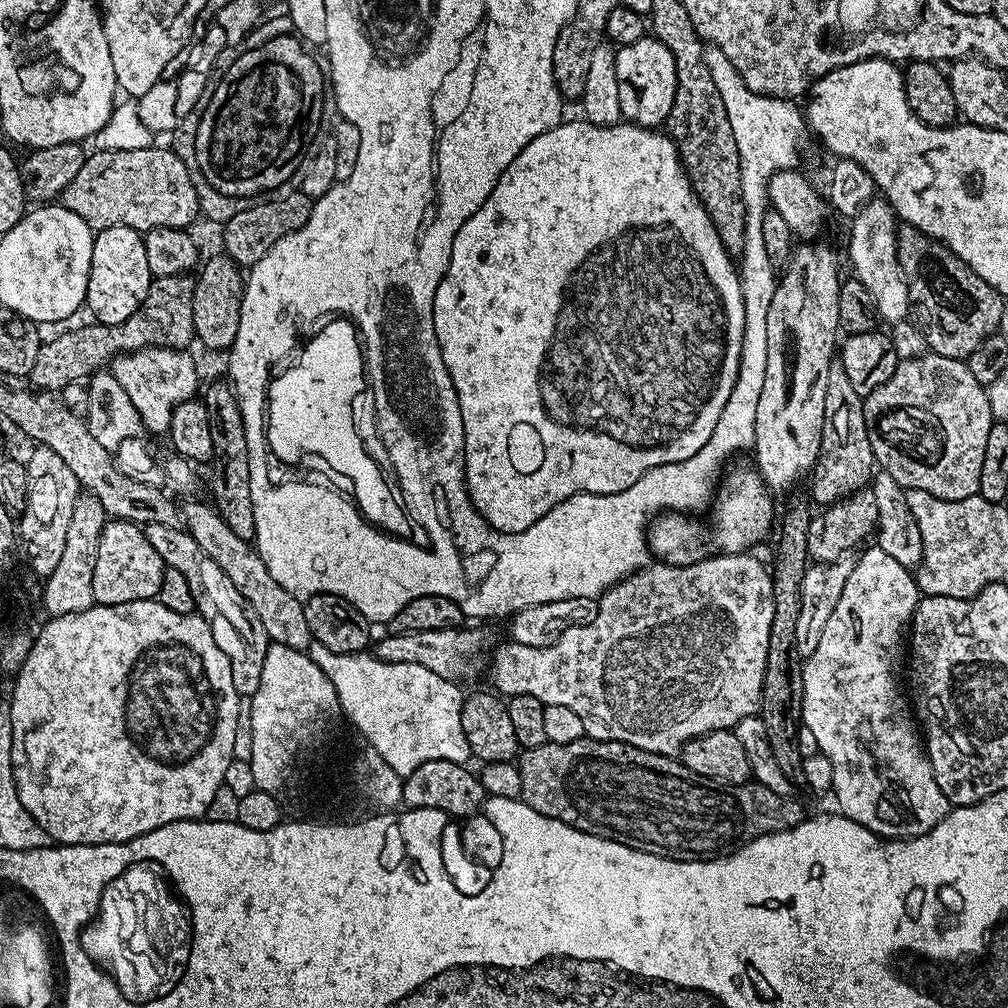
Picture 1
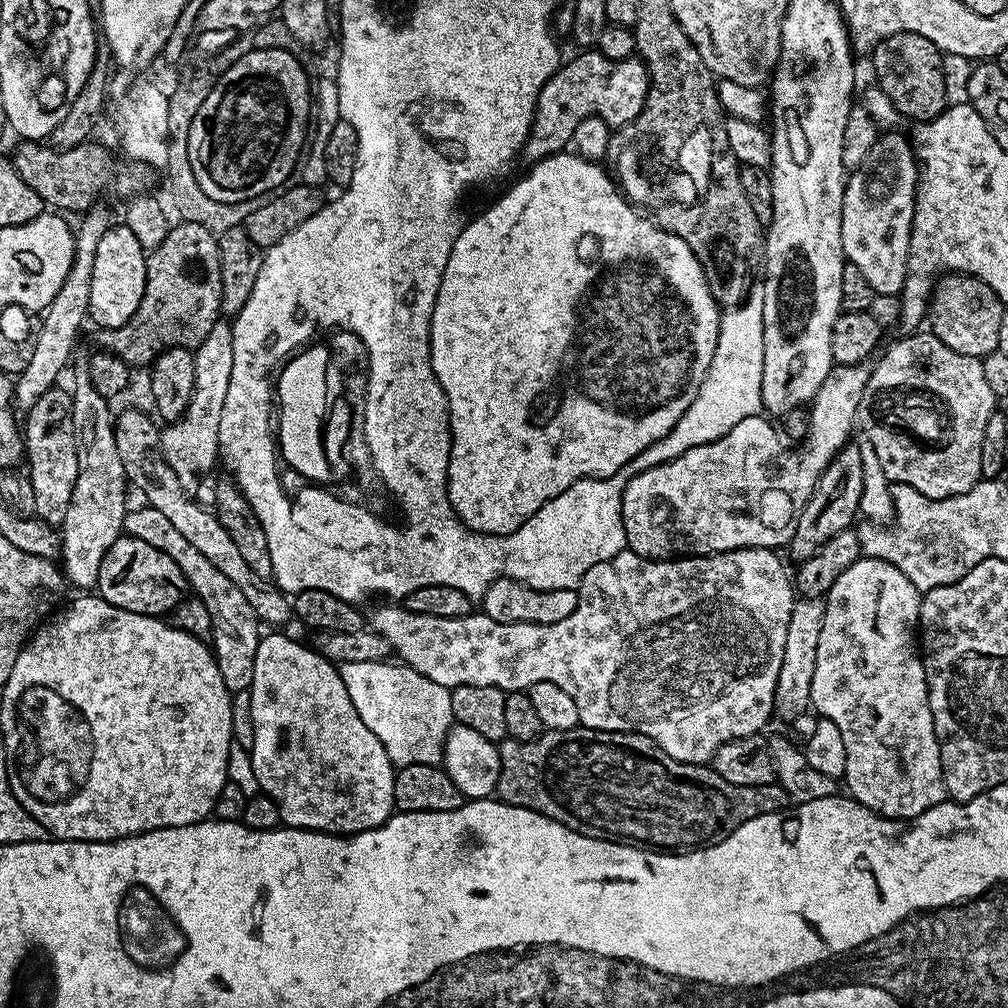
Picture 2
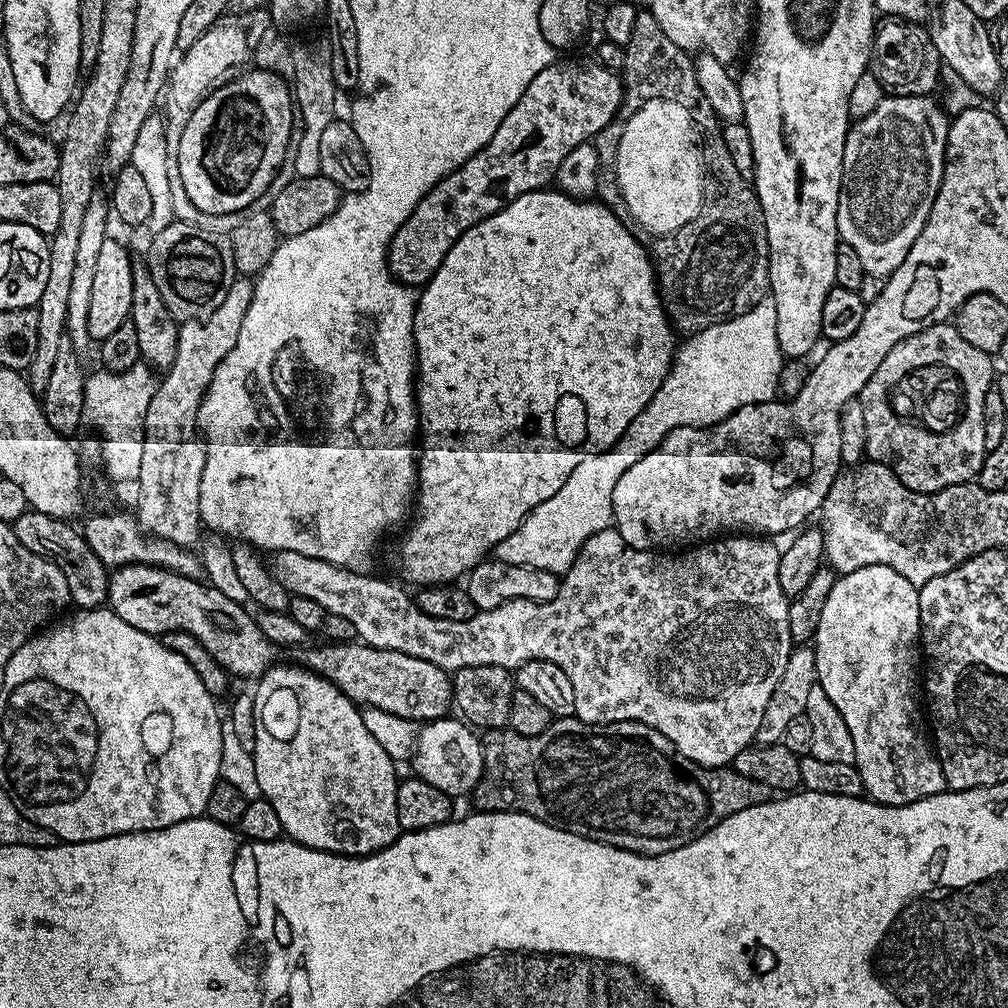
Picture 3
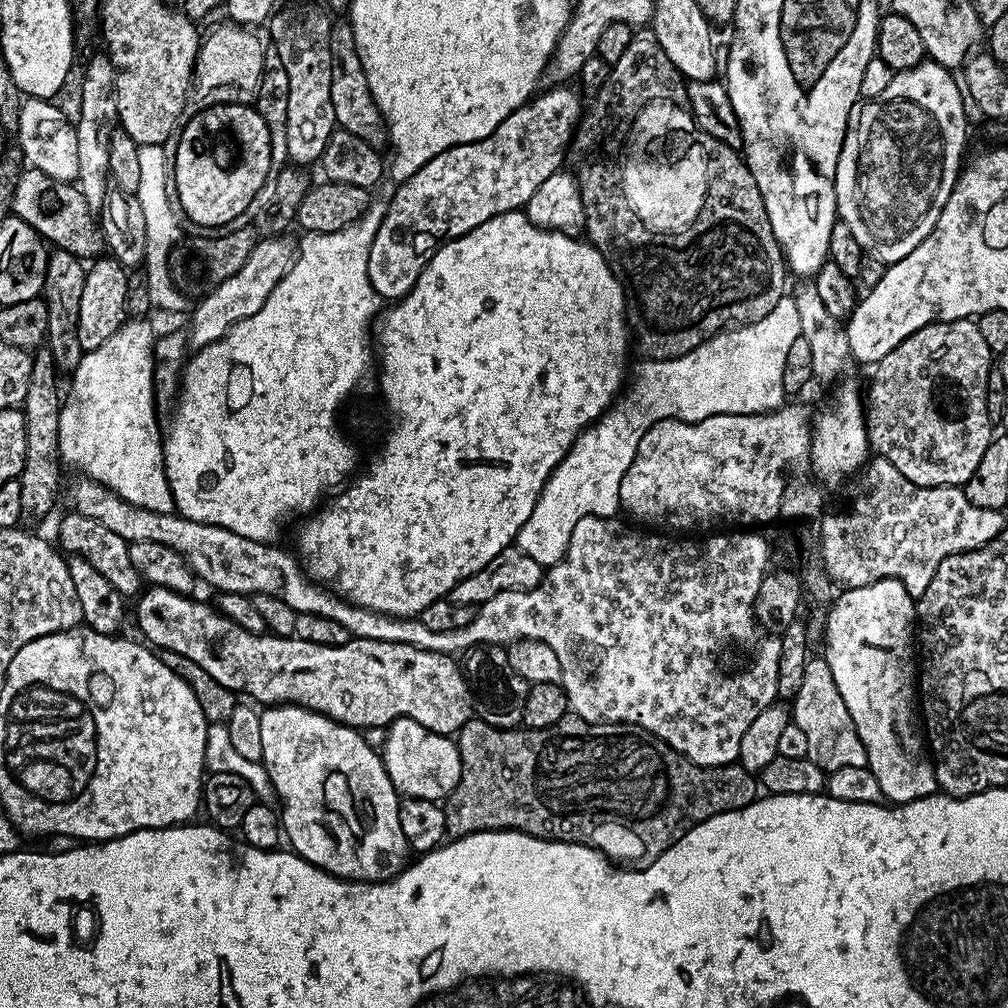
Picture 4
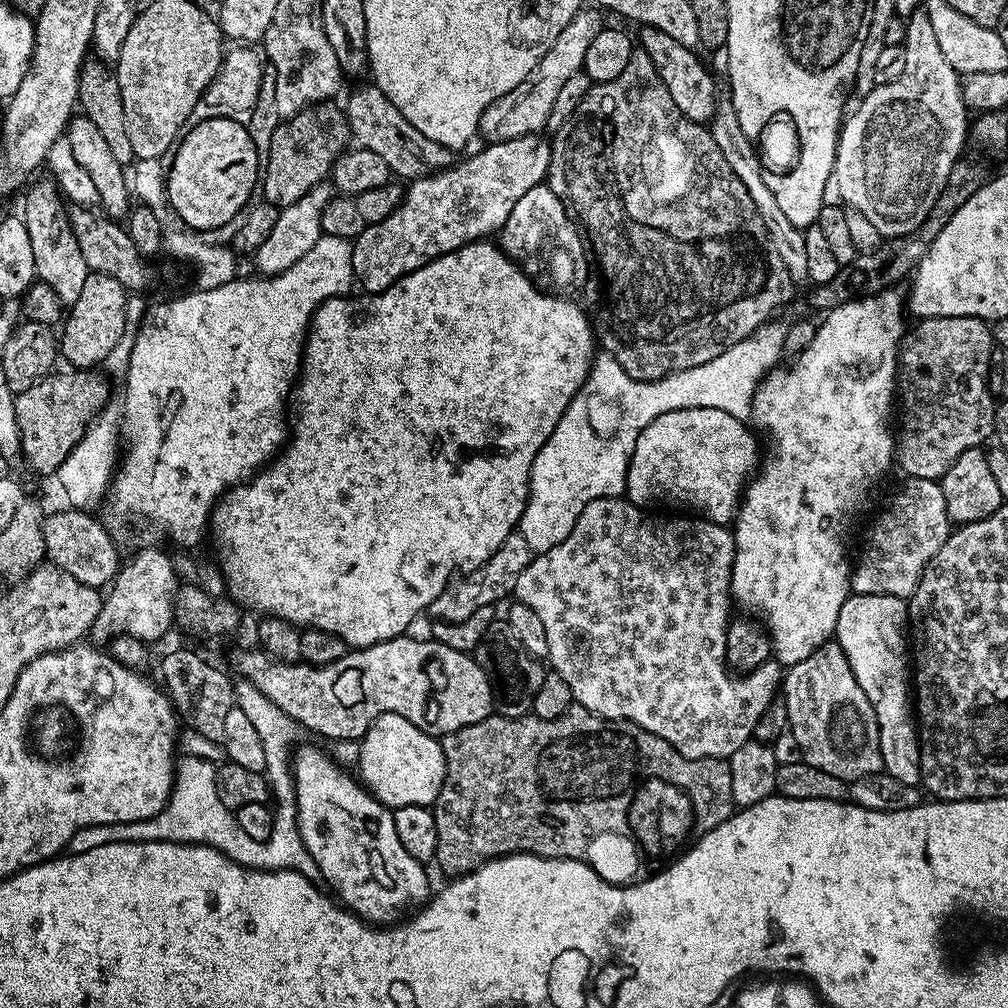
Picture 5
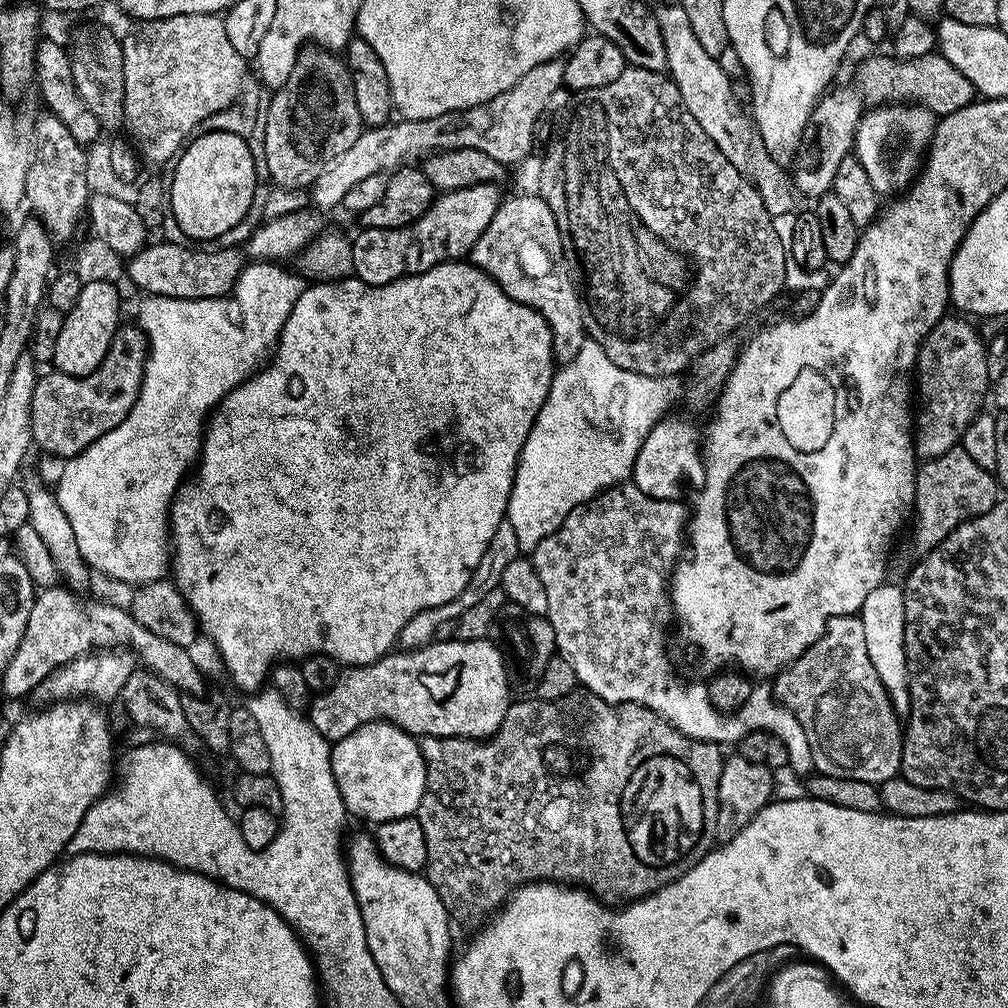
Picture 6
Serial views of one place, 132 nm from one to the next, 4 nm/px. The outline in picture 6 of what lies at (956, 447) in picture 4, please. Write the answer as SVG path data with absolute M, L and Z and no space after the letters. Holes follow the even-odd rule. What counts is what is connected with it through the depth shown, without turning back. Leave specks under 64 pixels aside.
M945 314L930 329L916 356L914 388L920 391L920 404L918 400L914 412L914 447L921 461L938 458L961 443L966 426L982 410L980 403L990 388L985 337L971 319L952 315Z

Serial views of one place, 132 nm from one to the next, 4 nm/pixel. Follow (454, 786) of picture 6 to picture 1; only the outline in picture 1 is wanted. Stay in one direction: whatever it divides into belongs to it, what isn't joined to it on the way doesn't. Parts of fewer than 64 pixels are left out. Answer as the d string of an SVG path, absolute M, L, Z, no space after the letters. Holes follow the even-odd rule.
M585 738L565 744L546 743L523 749L518 756L518 767L519 799L538 810L538 814L566 822L566 826L574 826L579 832L601 836L655 856L712 858L759 836L798 826L806 818L806 811L795 795L774 794L774 790L766 790L766 786L755 782L729 790L692 773L679 759L638 750L622 742Z

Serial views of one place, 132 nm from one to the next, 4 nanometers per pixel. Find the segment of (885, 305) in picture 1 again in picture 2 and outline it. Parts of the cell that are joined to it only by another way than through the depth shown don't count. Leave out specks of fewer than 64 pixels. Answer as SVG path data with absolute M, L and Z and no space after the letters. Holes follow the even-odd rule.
M888 130L877 135L874 146L870 146L870 154L862 158L858 167L851 169L844 181L844 197L842 198L842 246L847 263L858 266L862 270L866 282L878 296L899 296L904 288L904 279L908 276L908 247L914 220L916 205L916 183L920 180L918 161L914 145L907 135Z

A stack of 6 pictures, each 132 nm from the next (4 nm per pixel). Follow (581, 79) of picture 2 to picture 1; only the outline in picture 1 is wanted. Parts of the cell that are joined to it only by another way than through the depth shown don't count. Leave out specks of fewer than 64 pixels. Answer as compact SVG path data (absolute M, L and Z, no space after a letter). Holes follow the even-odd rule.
M647 34L636 42L616 48L614 70L618 74L623 119L642 128L659 129L668 119L679 87L678 70L672 51L655 36Z

